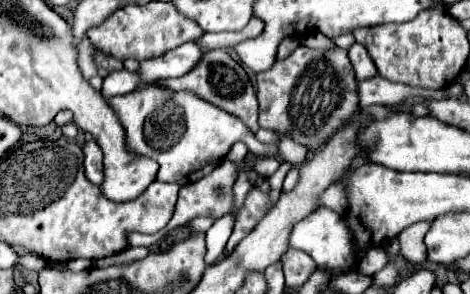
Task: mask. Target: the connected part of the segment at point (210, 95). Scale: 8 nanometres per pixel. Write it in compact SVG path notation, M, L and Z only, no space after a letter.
M216 48L204 54L204 58L184 76L180 78L170 78L170 80L162 80L164 86L172 88L172 90L192 90L198 96L204 96L204 100L208 100L210 104L216 104L218 108L238 116L242 122L246 122L248 128L252 128L252 132L256 132L258 126L258 98L256 98L256 90L250 84L250 78L246 74L246 70L242 68L240 62L236 62L230 52L226 48Z

